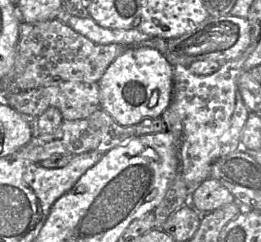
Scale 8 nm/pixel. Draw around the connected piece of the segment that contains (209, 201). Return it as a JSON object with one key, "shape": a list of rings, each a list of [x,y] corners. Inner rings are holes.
{"shape":[[[207,178],[191,190],[189,204],[199,213],[209,213],[235,201],[233,194],[218,180]]]}

